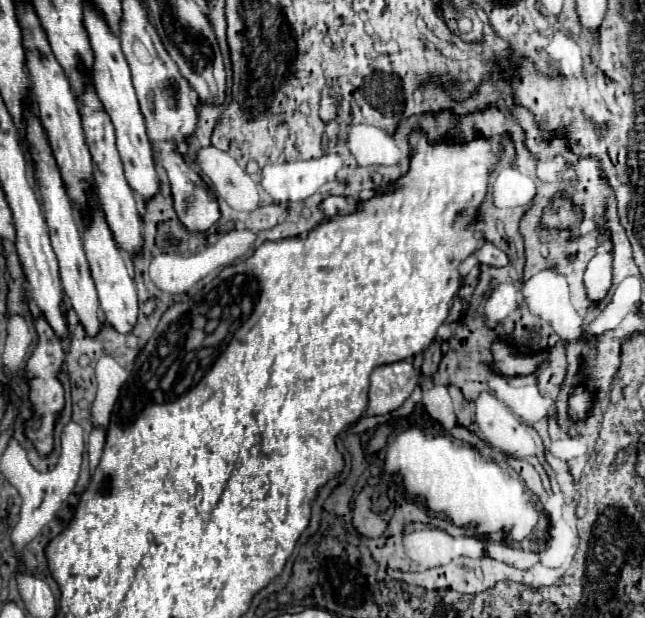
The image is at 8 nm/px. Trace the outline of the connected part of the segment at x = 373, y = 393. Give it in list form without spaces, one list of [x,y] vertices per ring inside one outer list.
[[[408,361],[376,367],[370,375],[370,403],[366,415],[374,417],[396,411],[412,395],[418,383],[420,373]]]

